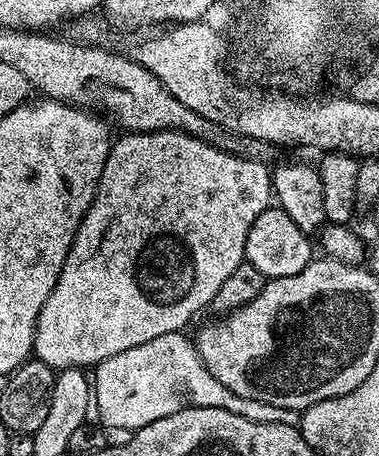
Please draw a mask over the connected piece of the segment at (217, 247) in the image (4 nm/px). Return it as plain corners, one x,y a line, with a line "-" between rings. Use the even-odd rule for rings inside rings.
163,129
155,130
152,133
126,132
123,136
112,142
109,147
109,154
103,163
103,175
97,184
97,193
93,197
91,207
87,211
87,215
83,215
83,219
77,228
75,239
71,243
71,251
67,251
67,259
63,263
63,271
59,275
59,279
55,283
55,287
51,291
51,295
47,295
47,303
43,303
43,311
39,311
39,319
35,327
35,339
33,340
32,356
36,360
47,363
47,367
51,367
55,371
62,369
76,369
78,367
95,367
103,359
111,359
111,355
119,355
119,351
127,351
131,347
139,347
139,343
148,343
150,339
159,339
159,335
167,335
168,333
180,333
186,327
185,324
200,311
201,308
212,306
215,299
215,291
219,291
219,287
223,287
228,277
231,276
231,271
235,271
235,267
239,267
245,261
245,244
247,243
247,231
251,227
251,223
255,223
255,219
259,219
259,215
263,215
263,211
270,208
271,202
274,200
273,195
273,179
271,169
268,164
263,162
253,162
249,155
244,157
236,157
233,153
228,153
227,150
221,149
220,144
210,144
201,138
193,137
189,133
184,133
179,129

